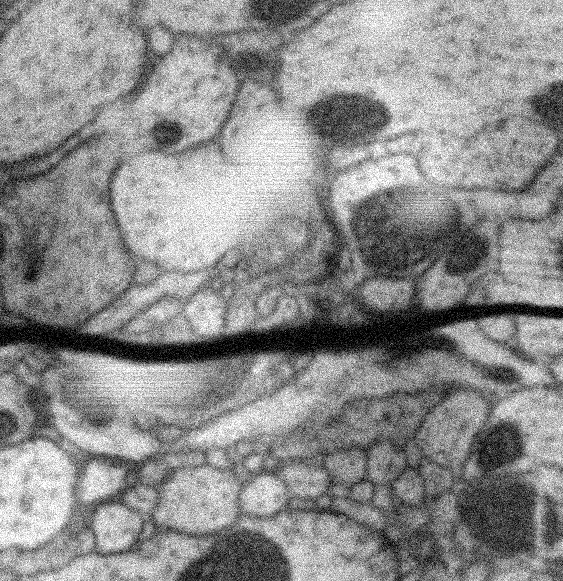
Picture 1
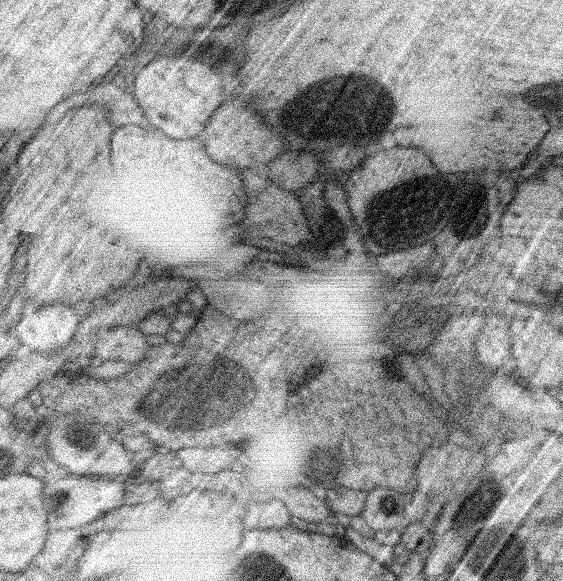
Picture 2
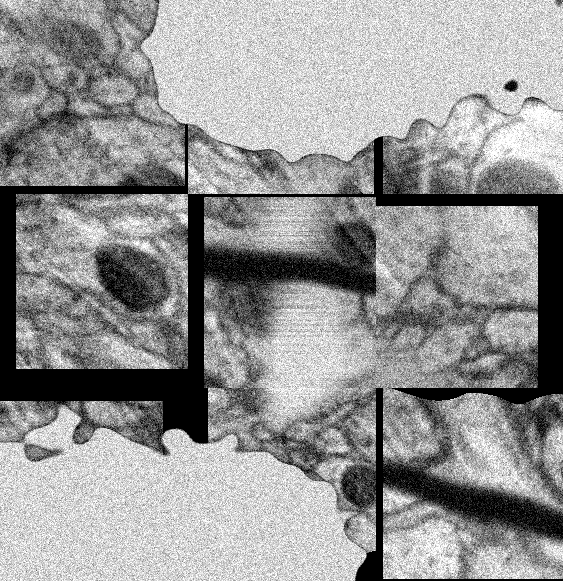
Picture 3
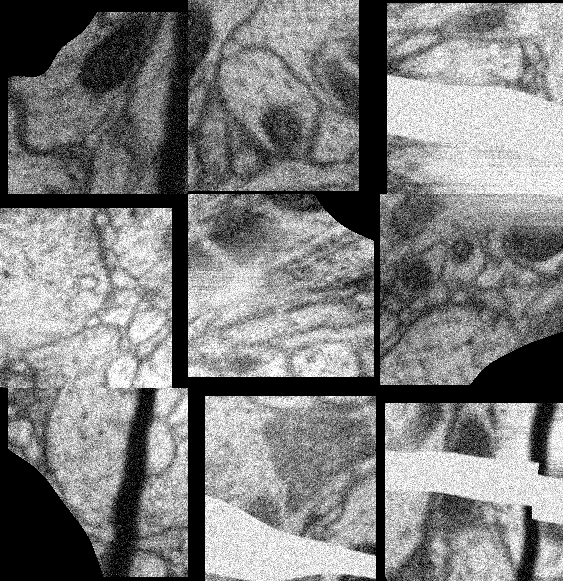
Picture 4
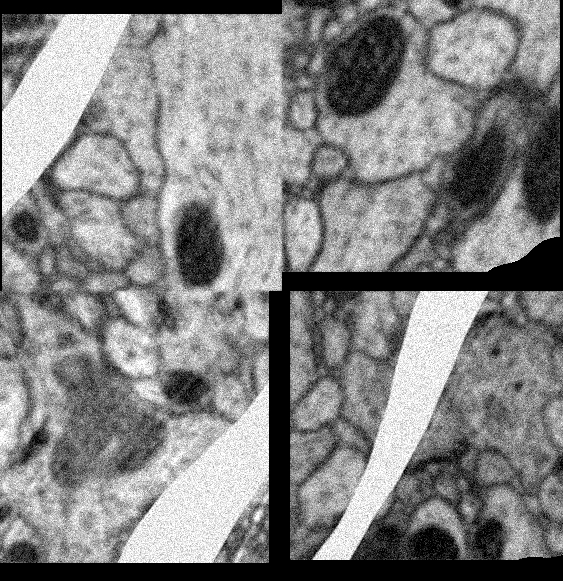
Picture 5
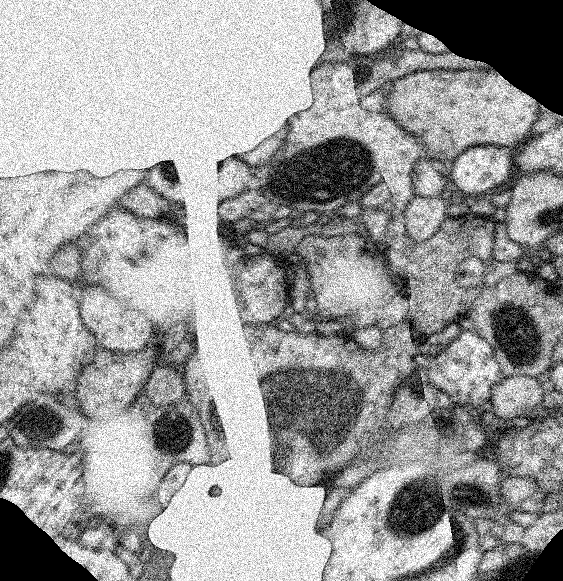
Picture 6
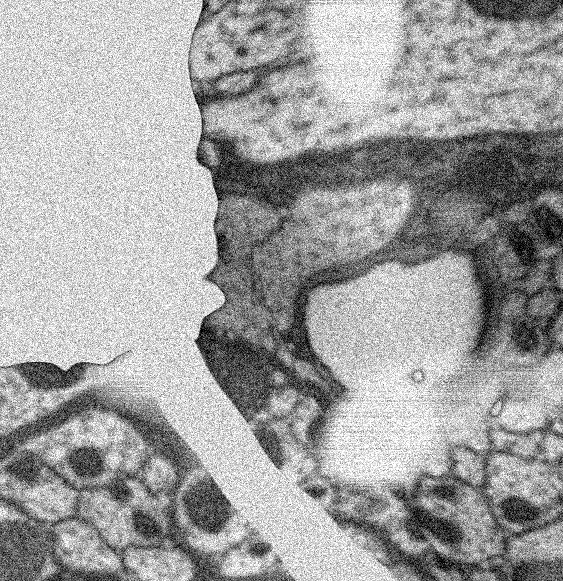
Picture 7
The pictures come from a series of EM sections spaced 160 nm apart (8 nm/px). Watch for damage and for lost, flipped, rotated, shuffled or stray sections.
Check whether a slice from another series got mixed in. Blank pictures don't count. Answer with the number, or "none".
7

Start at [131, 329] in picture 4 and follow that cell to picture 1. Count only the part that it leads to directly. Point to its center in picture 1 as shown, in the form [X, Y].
[303, 482]

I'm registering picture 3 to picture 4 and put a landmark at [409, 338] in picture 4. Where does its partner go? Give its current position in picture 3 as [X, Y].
[95, 122]

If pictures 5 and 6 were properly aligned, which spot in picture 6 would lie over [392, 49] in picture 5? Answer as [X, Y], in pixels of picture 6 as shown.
[280, 170]

